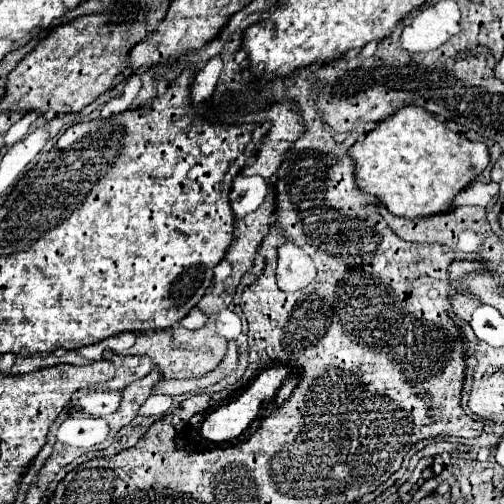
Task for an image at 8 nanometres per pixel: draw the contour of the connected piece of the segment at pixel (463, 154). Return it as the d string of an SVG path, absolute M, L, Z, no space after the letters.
M408 105L380 121L362 141L356 141L348 155L356 165L356 185L376 197L392 215L414 219L444 211L448 203L466 189L486 167L488 147L468 141L450 131L424 107Z

